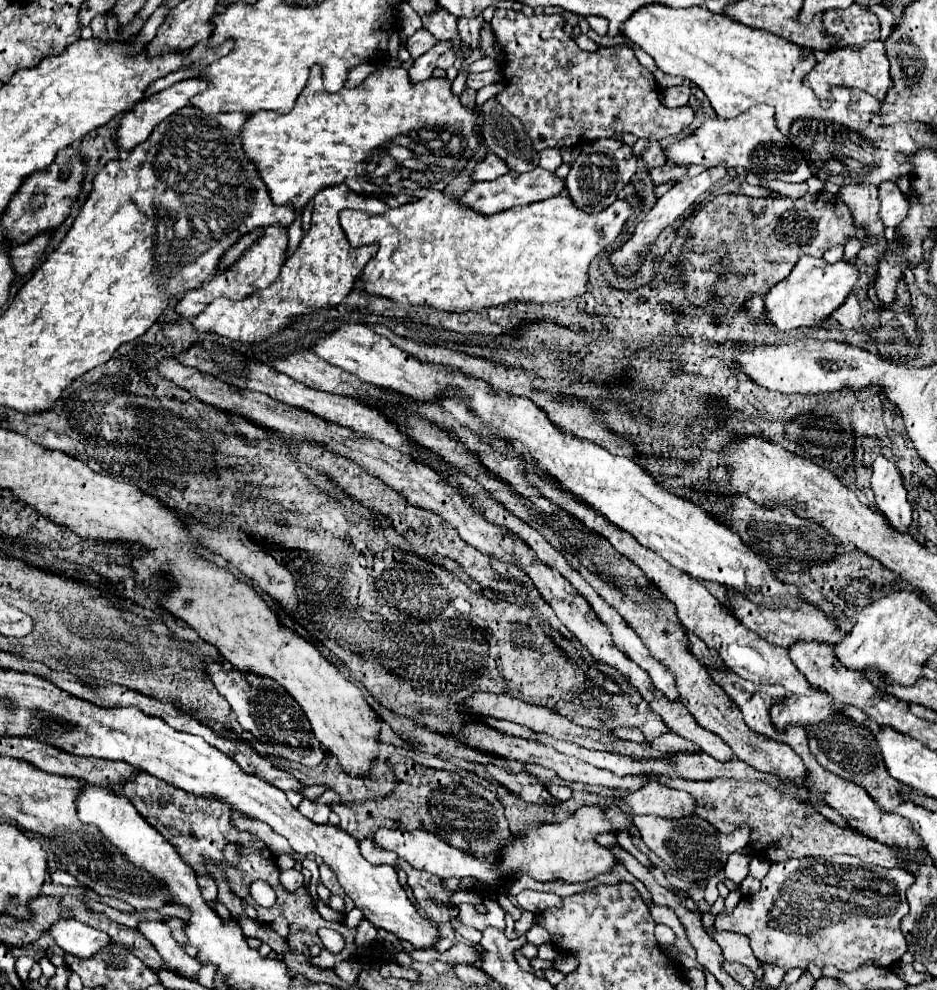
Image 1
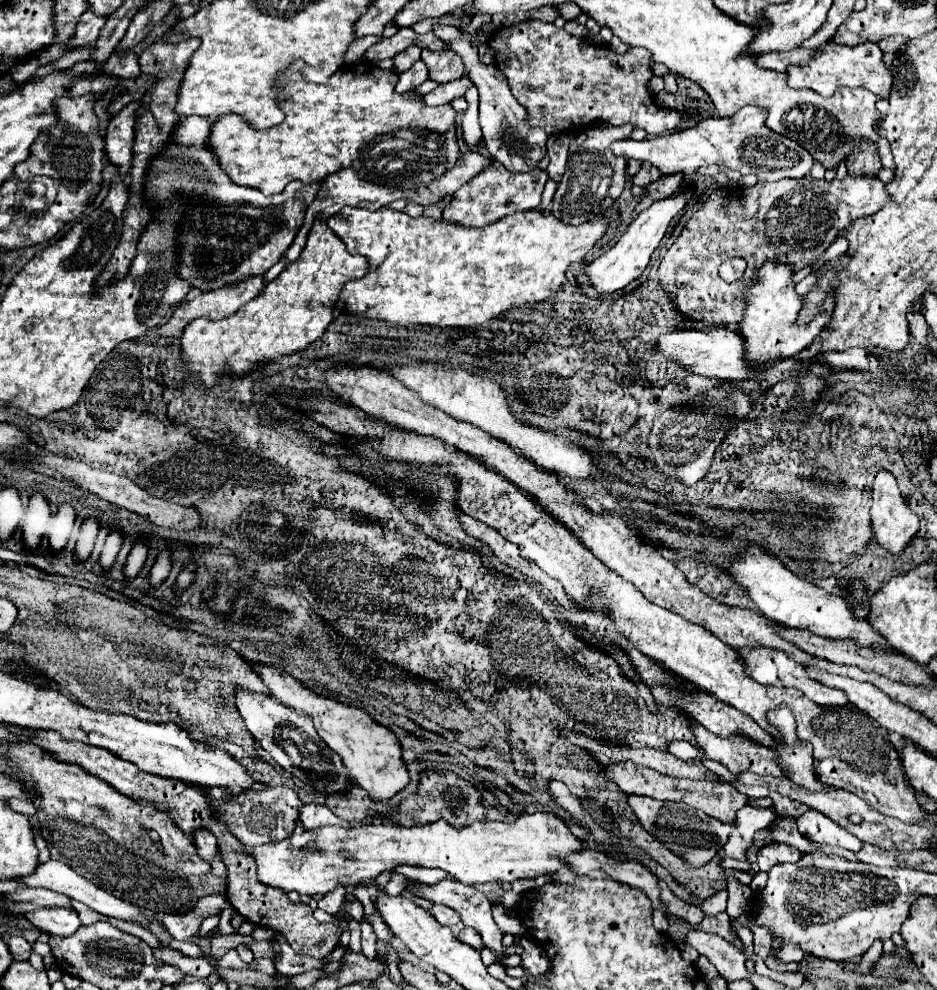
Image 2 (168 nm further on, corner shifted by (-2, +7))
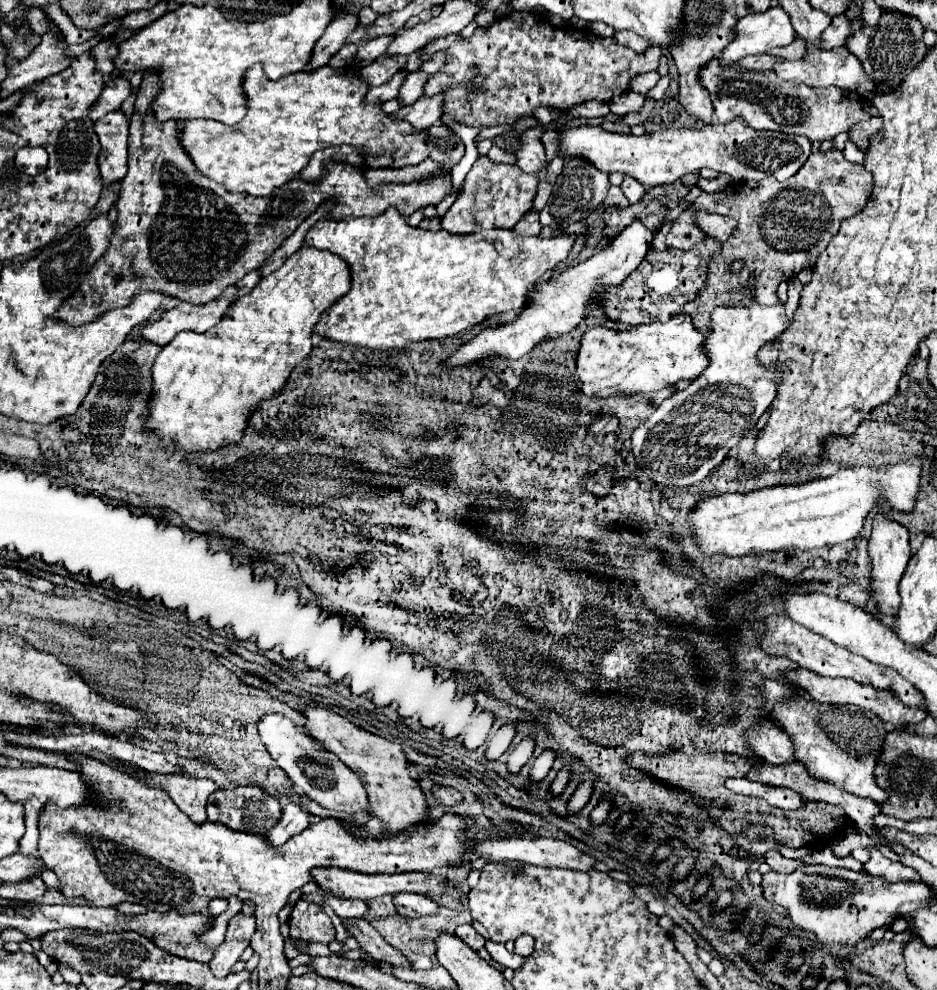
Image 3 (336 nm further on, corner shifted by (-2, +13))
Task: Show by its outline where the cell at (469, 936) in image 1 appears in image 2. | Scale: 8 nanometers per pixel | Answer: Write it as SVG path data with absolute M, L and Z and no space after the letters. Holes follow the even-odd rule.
M464 926L462 932L458 934L458 938L460 938L462 942L466 942L468 946L472 946L472 948L480 948L480 946L482 946L480 934L476 934L476 930L472 930L470 926Z

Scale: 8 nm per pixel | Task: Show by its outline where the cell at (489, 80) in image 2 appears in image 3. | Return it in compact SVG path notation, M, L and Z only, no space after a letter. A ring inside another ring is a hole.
M540 126L522 132L520 148L514 152L518 158L518 168L522 168L522 172L540 172L540 170L548 168L540 136L542 136Z

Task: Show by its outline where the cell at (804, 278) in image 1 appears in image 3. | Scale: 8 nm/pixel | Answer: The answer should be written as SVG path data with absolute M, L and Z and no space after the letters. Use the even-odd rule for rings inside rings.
M752 302L750 306L718 306L712 310L710 334L704 342L710 366L698 378L678 382L678 392L666 398L630 438L634 458L654 484L682 488L702 482L738 446L744 430L756 426L776 398L776 378L780 376L774 366L760 366L756 354L764 344L778 340L784 330L784 304L762 306Z

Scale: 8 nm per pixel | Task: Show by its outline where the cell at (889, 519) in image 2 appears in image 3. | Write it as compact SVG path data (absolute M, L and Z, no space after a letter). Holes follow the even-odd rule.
M876 516L874 528L872 528L872 536L868 540L868 556L870 556L870 564L872 564L872 572L870 572L870 590L872 590L872 600L876 602L876 610L878 614L886 614L886 616L896 616L898 612L898 604L900 604L900 596L898 596L898 582L908 566L908 560L912 556L910 550L910 538L908 538L908 530L896 522L890 522L882 516Z

